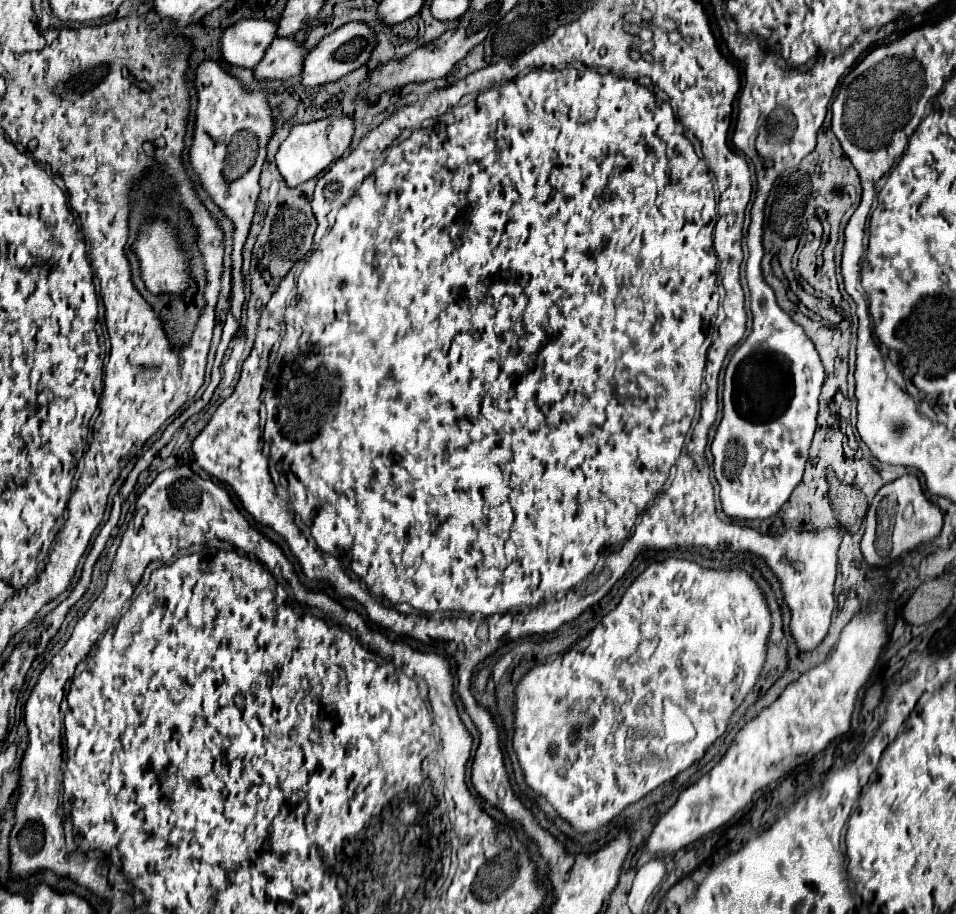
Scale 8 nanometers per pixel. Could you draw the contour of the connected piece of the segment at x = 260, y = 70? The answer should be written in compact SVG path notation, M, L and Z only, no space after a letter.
M281 36L271 44L267 56L263 56L263 60L257 64L255 74L259 80L299 78L305 56L307 50L303 48L303 42L299 42L295 36Z

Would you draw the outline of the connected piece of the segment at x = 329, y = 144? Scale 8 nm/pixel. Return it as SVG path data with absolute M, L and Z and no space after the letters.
M341 114L341 116L327 116L321 120L313 120L307 124L295 124L287 140L281 144L277 152L277 168L289 186L299 186L313 176L323 174L343 152L349 148L351 138L355 132L355 116Z

